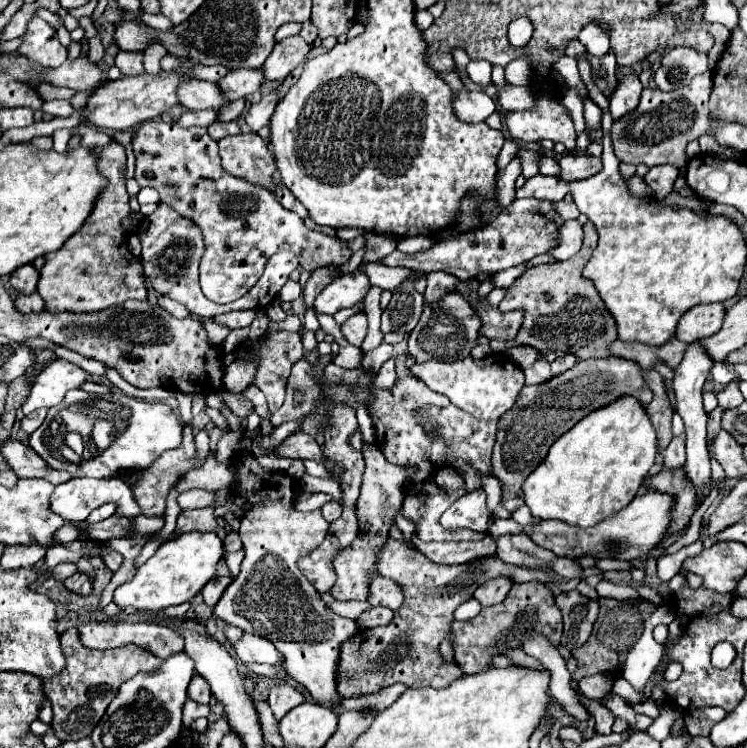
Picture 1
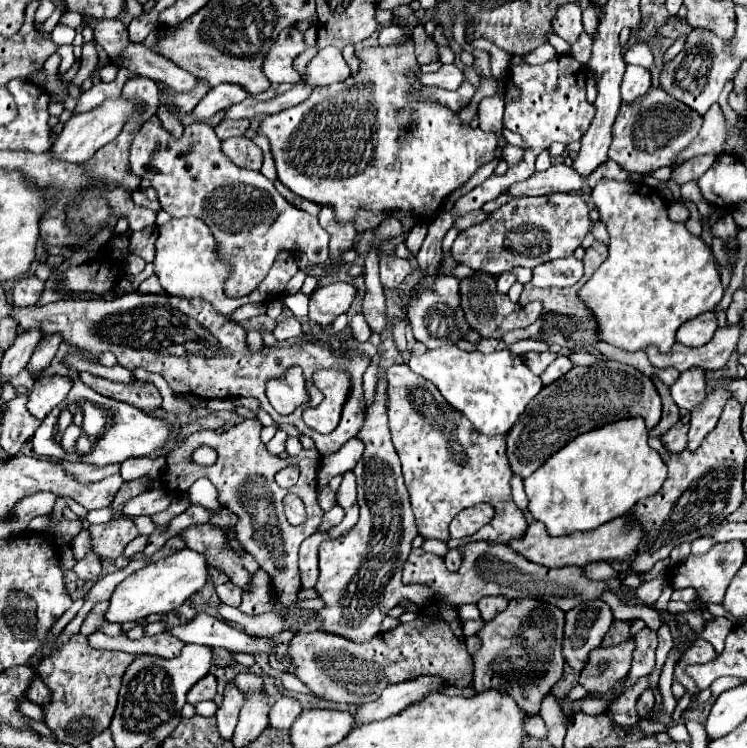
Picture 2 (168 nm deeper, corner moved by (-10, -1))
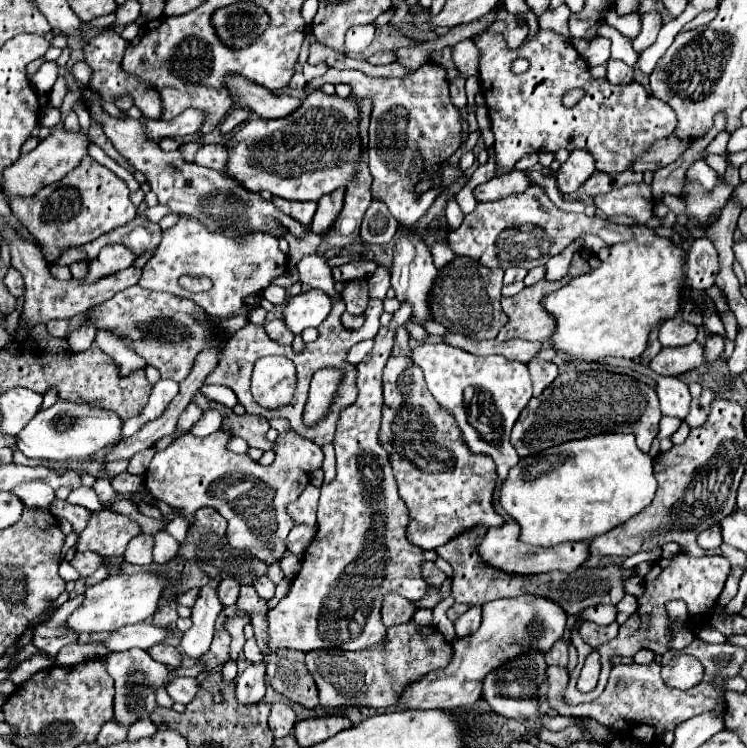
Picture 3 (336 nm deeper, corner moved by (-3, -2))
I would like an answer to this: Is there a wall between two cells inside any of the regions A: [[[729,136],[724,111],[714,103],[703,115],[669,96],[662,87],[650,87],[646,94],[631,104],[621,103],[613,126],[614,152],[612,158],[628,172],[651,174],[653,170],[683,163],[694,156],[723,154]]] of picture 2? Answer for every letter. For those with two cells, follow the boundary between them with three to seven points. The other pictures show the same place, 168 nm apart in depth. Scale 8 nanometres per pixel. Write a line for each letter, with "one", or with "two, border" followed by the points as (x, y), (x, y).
A: two, border (703, 115), (703, 122), (699, 131), (675, 159), (675, 162)

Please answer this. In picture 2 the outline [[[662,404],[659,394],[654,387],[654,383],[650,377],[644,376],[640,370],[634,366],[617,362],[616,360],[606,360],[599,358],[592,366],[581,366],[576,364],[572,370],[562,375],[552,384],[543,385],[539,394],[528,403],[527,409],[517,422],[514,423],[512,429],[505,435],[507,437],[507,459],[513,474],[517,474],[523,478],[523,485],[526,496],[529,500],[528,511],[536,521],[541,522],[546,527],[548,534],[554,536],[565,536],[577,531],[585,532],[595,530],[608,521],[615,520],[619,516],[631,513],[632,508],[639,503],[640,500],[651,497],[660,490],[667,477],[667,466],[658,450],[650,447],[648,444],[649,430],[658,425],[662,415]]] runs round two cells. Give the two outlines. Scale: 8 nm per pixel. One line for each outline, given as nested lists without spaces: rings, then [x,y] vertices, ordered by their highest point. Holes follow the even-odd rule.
[[[602,357],[592,366],[576,364],[552,384],[543,385],[512,429],[505,434],[508,463],[513,474],[526,479],[580,434],[635,416],[644,418],[646,427],[653,429],[660,421],[662,407],[651,378],[634,366]]]
[[[635,416],[611,422],[600,429],[573,438],[556,455],[548,458],[536,472],[523,479],[529,500],[529,513],[536,521],[544,524],[548,534],[554,536],[595,530],[608,521],[631,513],[636,503],[660,490],[667,477],[667,466],[660,452],[648,444],[649,430],[644,418]]]

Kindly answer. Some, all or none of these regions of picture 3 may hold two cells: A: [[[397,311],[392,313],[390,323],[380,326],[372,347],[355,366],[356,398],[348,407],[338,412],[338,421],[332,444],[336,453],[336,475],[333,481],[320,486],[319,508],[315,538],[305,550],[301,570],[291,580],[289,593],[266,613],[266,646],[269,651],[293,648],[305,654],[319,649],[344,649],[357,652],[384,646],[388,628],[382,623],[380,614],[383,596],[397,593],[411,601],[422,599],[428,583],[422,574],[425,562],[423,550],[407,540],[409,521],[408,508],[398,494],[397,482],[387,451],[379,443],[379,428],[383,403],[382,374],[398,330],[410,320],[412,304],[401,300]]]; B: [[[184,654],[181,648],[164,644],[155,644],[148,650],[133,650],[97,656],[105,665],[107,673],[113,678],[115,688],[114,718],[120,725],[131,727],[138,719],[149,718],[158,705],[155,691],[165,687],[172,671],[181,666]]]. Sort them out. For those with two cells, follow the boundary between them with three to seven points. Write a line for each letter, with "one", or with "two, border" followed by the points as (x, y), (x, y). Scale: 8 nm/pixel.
A: one
B: two, border (148, 650), (150, 656), (174, 669)

